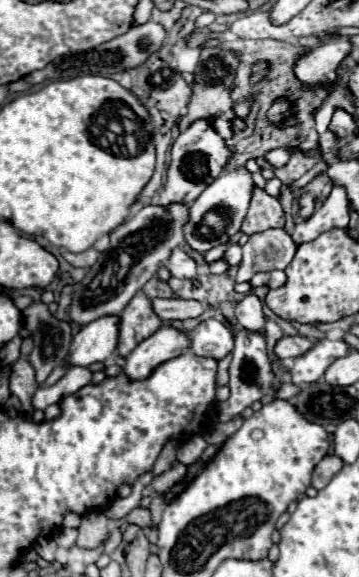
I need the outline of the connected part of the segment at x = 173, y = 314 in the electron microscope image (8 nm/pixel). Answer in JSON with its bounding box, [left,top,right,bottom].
[153,299,205,321]

